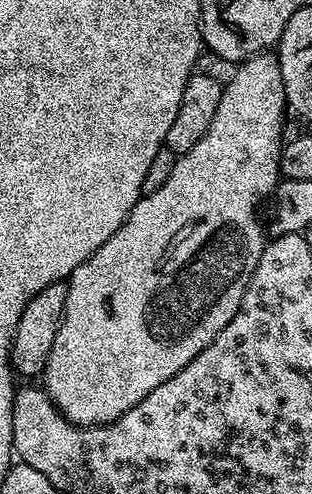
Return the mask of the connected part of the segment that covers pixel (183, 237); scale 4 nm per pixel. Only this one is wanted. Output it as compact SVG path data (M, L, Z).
M264 51L258 53L255 57L242 62L238 66L239 69L231 78L226 78L223 86L223 94L221 95L221 103L217 103L217 115L213 115L213 123L209 123L209 131L195 144L189 147L189 151L178 154L175 158L175 166L173 167L173 175L169 175L169 179L165 179L165 183L161 183L161 187L157 187L157 191L148 193L139 198L139 202L133 207L133 211L129 211L129 215L125 219L125 223L121 223L121 227L117 227L117 231L113 231L113 235L109 235L109 239L105 239L105 243L101 243L101 247L97 247L97 251L93 255L89 255L89 259L85 259L85 263L81 263L81 267L77 267L71 276L67 278L67 294L65 295L65 311L61 319L61 327L57 327L57 339L53 339L53 348L49 351L49 363L45 363L45 371L41 378L42 388L46 389L49 399L54 405L63 412L63 417L69 419L74 425L86 425L94 427L96 425L109 425L112 421L116 421L121 415L125 415L133 407L137 407L137 403L141 403L141 399L145 399L145 395L149 395L149 391L157 391L157 387L161 387L161 383L165 383L169 379L173 379L173 375L177 375L177 371L181 371L186 367L193 358L201 352L205 347L209 347L209 343L215 341L216 335L229 323L229 319L233 319L233 315L237 315L237 311L241 307L241 299L245 295L245 287L249 287L249 279L253 275L253 271L257 267L257 263L261 259L261 251L265 244L265 236L263 237L263 229L265 233L265 225L259 222L259 217L255 214L255 208L262 203L263 200L270 198L274 194L276 185L281 180L279 172L279 156L283 154L285 144L285 136L283 137L283 116L288 116L289 106L287 104L287 96L285 95L285 83L281 79L281 67L279 66L279 58L274 52Z

